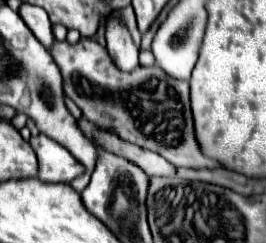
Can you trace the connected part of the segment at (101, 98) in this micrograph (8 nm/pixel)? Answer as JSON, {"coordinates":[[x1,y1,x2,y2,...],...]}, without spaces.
{"coordinates":[[80,40,76,46,54,42,52,56,64,78,64,92,82,110,84,118,94,124,112,124,124,140,148,148,168,162,182,168,224,168,220,162,204,156,196,136,190,110,190,86,172,80,162,68,138,66,136,72,124,74,112,64,106,48,94,40]]}

